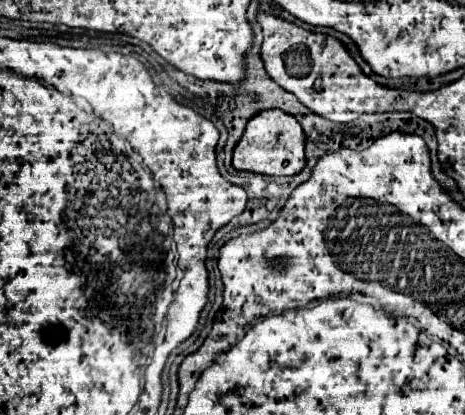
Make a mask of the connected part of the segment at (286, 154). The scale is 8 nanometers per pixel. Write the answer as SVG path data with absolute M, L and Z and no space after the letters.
M264 110L248 122L244 136L234 148L232 164L236 170L248 170L268 176L294 176L306 166L304 140L304 130L292 114L286 114L282 110Z

